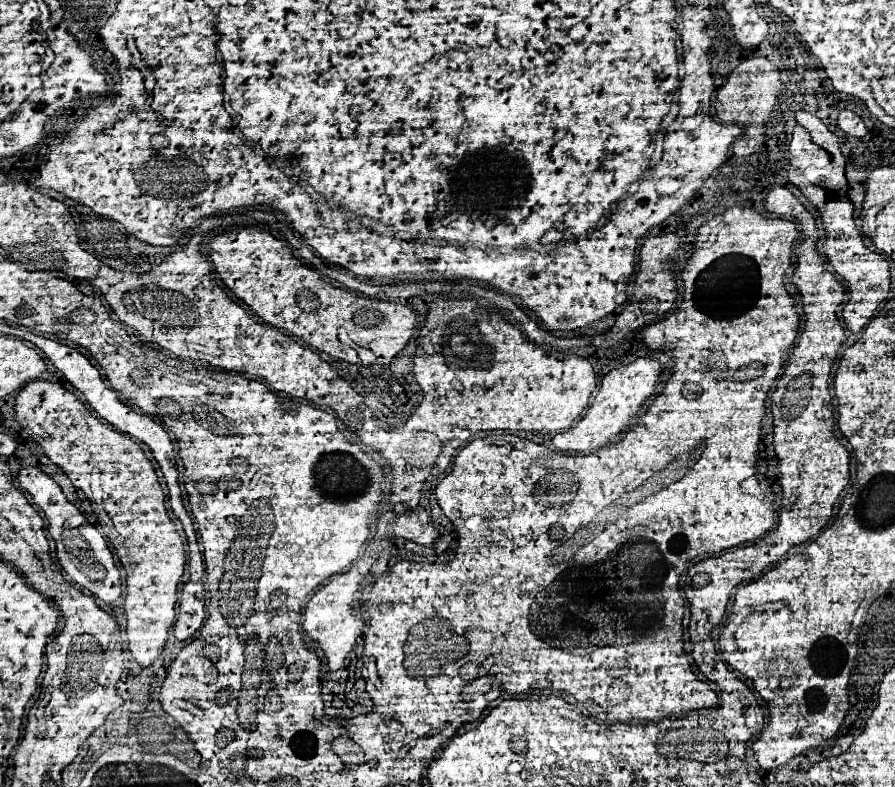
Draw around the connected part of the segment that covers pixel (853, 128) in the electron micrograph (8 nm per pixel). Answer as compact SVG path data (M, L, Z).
M847 109L839 113L837 125L841 130L847 133L847 135L853 135L853 137L863 137L863 135L867 133L867 128L862 119Z

